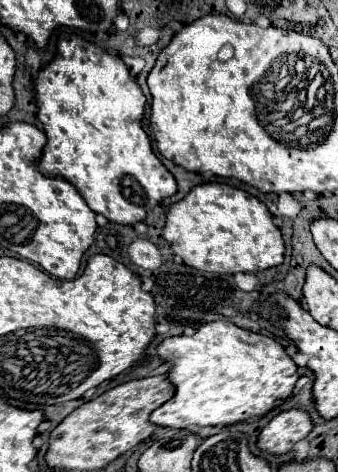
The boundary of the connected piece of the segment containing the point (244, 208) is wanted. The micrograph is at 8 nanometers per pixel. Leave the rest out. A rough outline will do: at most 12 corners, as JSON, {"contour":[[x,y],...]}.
{"contour":[[197,184],[163,238],[187,266],[265,270],[285,252],[273,216],[241,188]]}

